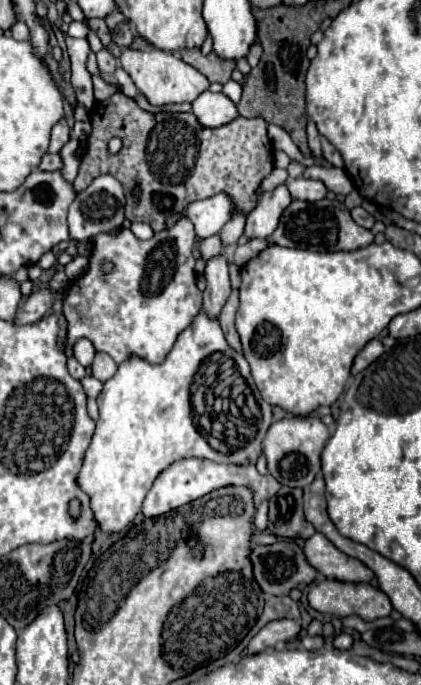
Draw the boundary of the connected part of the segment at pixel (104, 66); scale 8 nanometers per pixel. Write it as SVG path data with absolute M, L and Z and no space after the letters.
M101 49L101 51L97 53L97 63L99 63L101 77L111 83L111 81L113 81L113 71L115 71L115 67L117 67L117 59L111 55L109 49Z

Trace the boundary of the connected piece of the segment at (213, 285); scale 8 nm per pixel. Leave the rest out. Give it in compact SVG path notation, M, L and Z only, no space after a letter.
M219 255L211 261L207 261L207 267L205 267L207 289L203 291L203 311L207 317L213 317L213 319L219 319L219 313L231 293L227 265L229 265L227 259L223 255Z

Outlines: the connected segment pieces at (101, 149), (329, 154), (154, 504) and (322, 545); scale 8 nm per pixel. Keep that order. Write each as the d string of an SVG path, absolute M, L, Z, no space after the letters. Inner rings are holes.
M115 93L113 97L95 103L91 113L91 125L93 133L87 141L87 151L81 157L79 175L73 181L75 193L81 193L95 177L101 173L113 175L125 191L125 217L133 221L143 221L153 227L155 233L167 229L165 221L173 213L181 213L185 205L201 199L209 199L217 193L229 193L229 199L233 201L233 215L235 213L251 213L257 207L259 201L259 185L261 181L273 171L273 147L271 139L267 137L267 125L261 117L245 119L237 117L227 125L221 125L217 129L203 127L193 113L147 113L137 107L137 103L123 95ZM111 137L123 139L123 149L117 155L107 153L107 141Z
M321 137L321 145L323 145L323 157L325 157L325 161L329 165L333 165L333 167L343 167L343 159L341 159L339 151L325 137Z
M191 457L191 459L181 459L181 461L175 461L171 467L167 467L159 477L157 481L153 483L153 487L149 489L145 501L143 501L143 517L155 517L155 515L165 515L173 509L179 509L181 505L185 503L191 503L219 487L225 487L225 485L245 485L253 491L255 495L255 505L259 505L263 499L269 499L273 497L277 491L279 491L279 483L271 477L271 475L259 475L255 465L249 465L249 467L237 467L237 465L221 465L221 463L213 463L213 461L207 461L207 459L197 459L197 457Z
M315 533L305 541L303 553L325 579L337 579L343 583L369 583L373 573L357 559L347 557L321 533Z

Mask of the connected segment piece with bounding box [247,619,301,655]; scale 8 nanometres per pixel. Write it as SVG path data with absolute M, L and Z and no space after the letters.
M279 619L279 621L271 621L267 623L251 641L247 647L249 655L257 655L263 653L269 647L275 647L277 643L285 643L289 639L295 639L301 631L301 625L293 619Z

